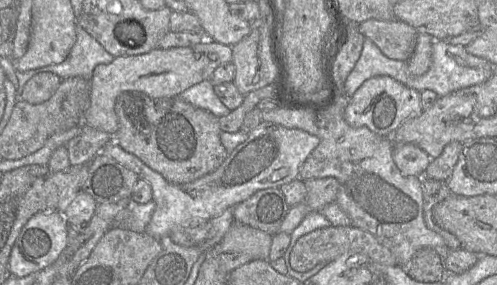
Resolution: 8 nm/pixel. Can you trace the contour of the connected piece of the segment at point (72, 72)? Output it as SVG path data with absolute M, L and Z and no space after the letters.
M76 24L76 42L68 57L63 62L28 71L16 70L18 79L16 101L22 100L21 91L25 83L37 73L51 72L61 79L82 77L90 81L96 66L100 64L110 64L113 60L114 56L108 53L102 45L81 26Z

